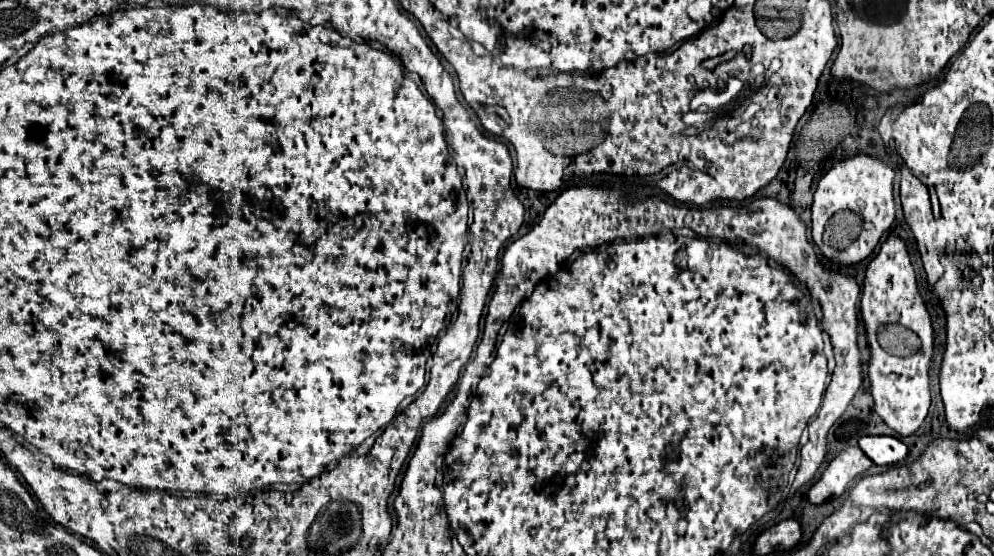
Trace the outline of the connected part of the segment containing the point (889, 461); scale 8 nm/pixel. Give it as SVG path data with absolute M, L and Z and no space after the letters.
M885 435L861 437L859 447L875 465L895 465L907 457L907 445L903 445L895 437Z

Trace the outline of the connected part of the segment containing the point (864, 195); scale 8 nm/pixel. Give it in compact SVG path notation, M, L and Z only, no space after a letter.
M871 155L839 161L821 177L811 205L811 237L827 261L857 265L873 253L881 235L895 221L893 177L893 169Z

